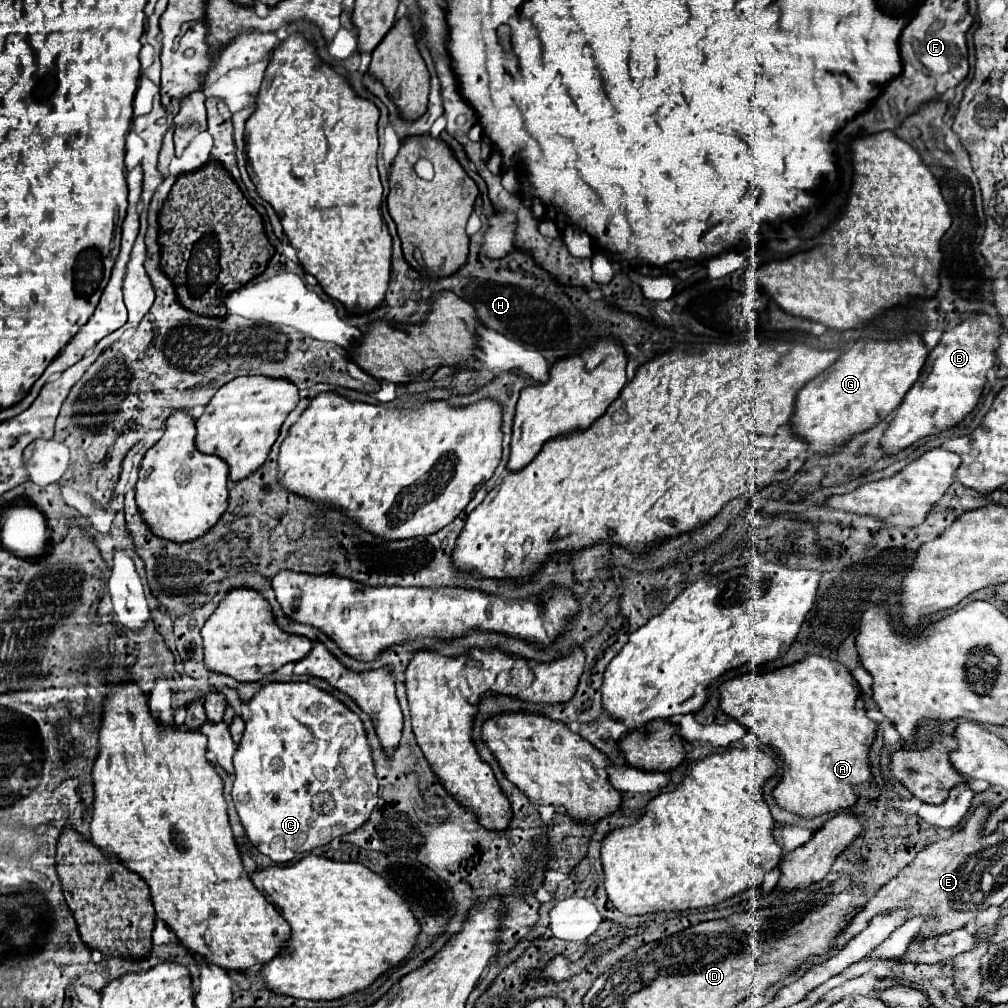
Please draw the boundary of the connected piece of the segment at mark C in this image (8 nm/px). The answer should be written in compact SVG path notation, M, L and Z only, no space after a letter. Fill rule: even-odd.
M287 682L287 684L267 684L263 686L255 698L249 702L249 710L251 710L251 720L245 724L245 734L241 744L237 746L235 752L235 780L233 780L233 802L235 808L239 812L241 824L245 828L245 834L249 838L249 842L265 856L269 856L275 864L287 864L295 858L299 858L299 854L311 852L313 848L325 846L329 844L333 838L339 838L347 832L357 830L359 826L363 826L369 820L369 814L375 810L379 794L377 794L377 778L375 778L375 766L371 760L371 748L367 744L367 736L363 730L363 724L359 720L359 716L355 712L351 712L345 704L341 704L339 700L335 700L331 694L315 688L309 682Z

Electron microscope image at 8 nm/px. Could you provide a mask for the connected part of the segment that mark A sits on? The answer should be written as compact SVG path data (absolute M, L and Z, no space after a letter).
M811 656L803 662L785 666L781 670L765 672L761 676L737 676L721 684L721 708L727 716L747 726L763 744L777 750L785 762L785 776L773 790L775 802L793 814L803 818L817 818L841 808L853 806L861 796L869 796L871 768L869 750L877 734L877 724L867 718L863 700L857 698L861 692L851 672L835 660Z

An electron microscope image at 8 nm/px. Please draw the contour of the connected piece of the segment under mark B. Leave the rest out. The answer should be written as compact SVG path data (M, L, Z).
M979 314L977 318L965 320L957 328L943 332L941 342L929 352L919 380L895 410L889 428L879 442L883 454L895 456L917 440L939 434L963 422L963 418L979 404L987 382L987 372L995 364L995 346L999 346L999 324L987 314Z

